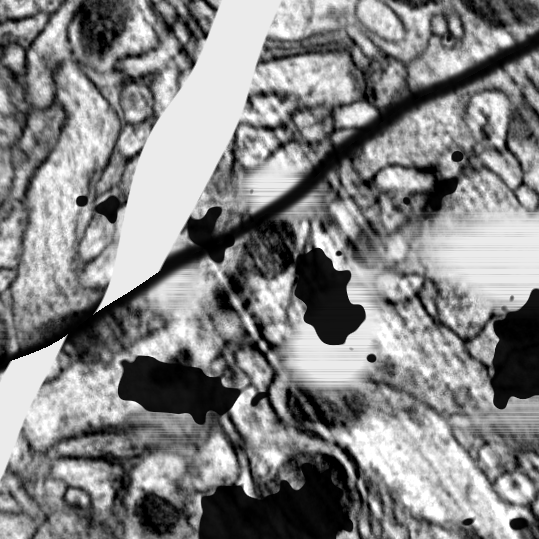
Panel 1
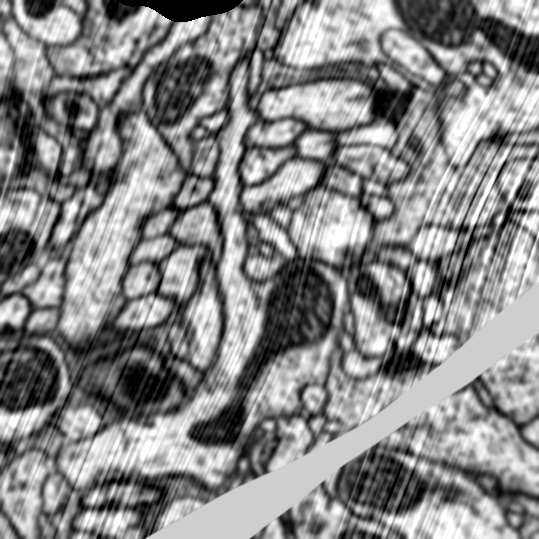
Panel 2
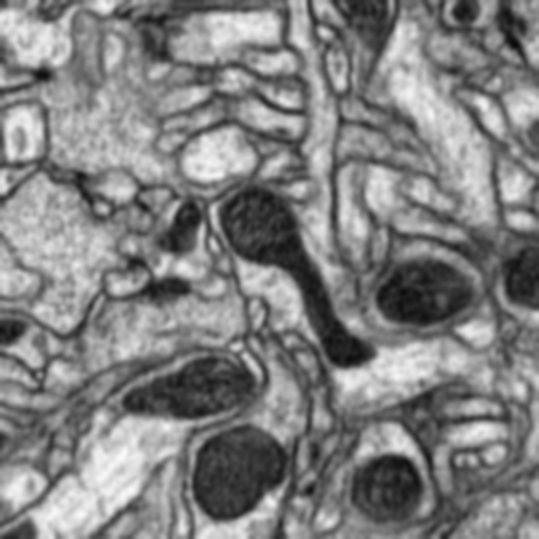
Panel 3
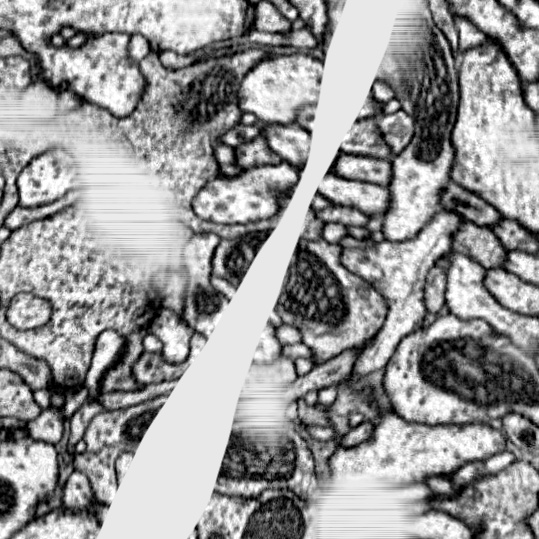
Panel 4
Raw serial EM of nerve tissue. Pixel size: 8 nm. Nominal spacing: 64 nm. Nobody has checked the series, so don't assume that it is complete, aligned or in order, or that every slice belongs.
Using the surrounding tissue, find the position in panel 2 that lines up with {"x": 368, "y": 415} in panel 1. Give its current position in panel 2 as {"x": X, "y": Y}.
{"x": 420, "y": 498}

